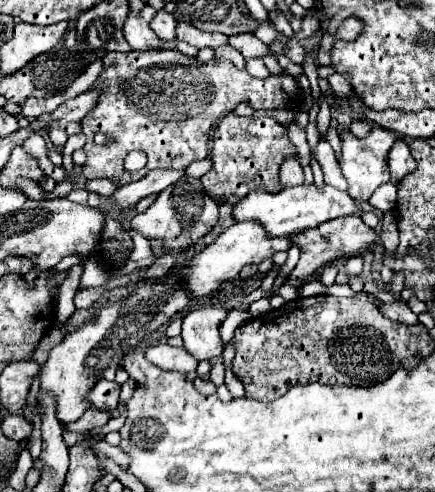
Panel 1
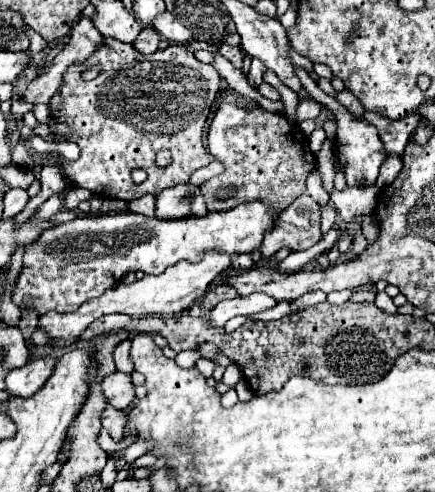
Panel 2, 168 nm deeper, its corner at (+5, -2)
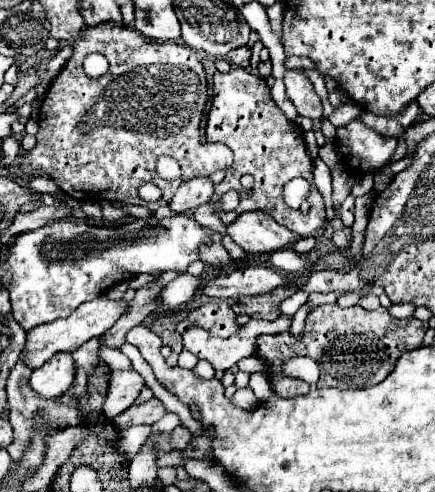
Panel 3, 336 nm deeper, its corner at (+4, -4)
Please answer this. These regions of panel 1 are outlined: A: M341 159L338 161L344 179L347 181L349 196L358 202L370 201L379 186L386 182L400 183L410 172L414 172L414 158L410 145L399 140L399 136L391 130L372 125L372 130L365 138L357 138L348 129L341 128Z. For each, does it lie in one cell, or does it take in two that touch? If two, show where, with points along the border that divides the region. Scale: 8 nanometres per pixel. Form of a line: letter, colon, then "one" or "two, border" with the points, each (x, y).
A: two, border (398, 140), (391, 146), (387, 156), (390, 180)

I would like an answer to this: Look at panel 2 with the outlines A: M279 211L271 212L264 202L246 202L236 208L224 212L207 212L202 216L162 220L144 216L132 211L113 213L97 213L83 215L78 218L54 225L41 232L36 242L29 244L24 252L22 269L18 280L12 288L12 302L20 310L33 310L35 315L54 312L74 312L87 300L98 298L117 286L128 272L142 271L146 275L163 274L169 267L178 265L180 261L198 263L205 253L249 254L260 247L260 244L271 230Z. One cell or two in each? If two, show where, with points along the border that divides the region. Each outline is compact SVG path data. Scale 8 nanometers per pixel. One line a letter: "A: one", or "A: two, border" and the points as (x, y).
A: one

